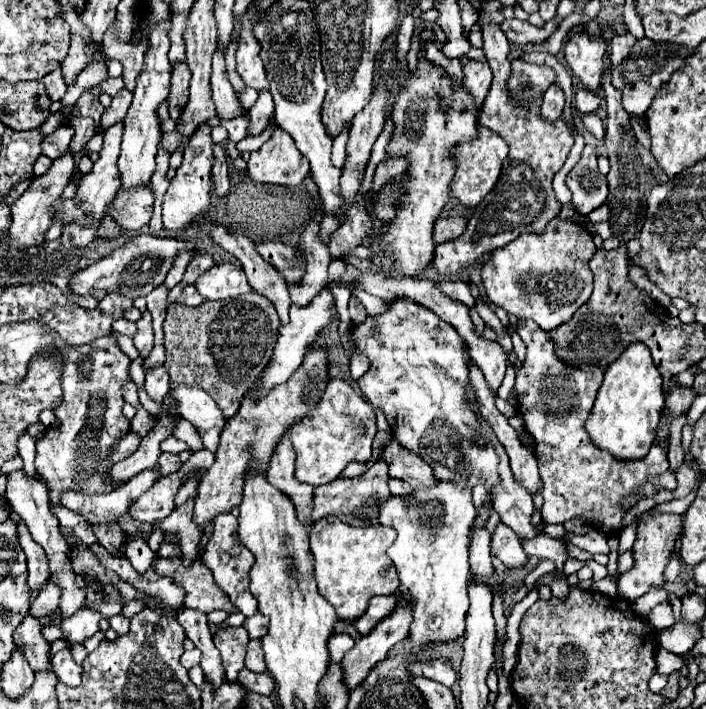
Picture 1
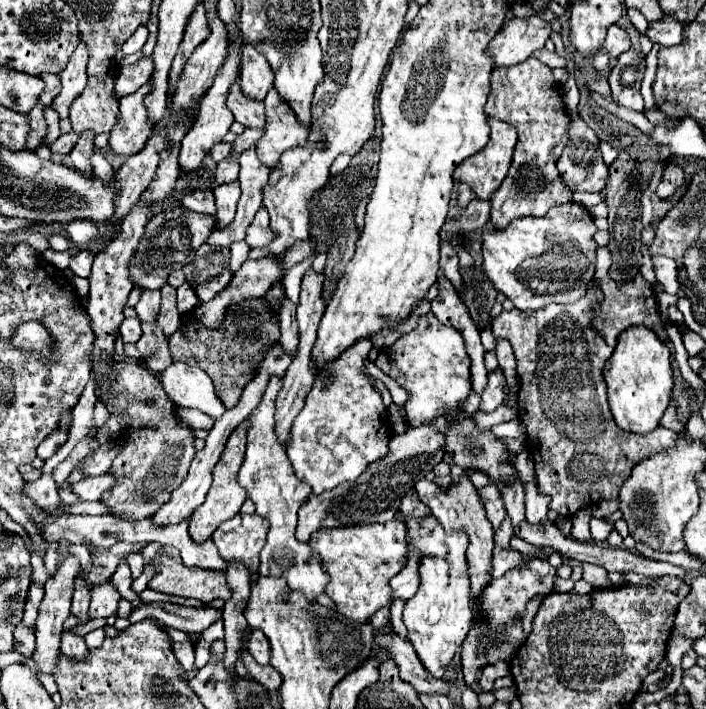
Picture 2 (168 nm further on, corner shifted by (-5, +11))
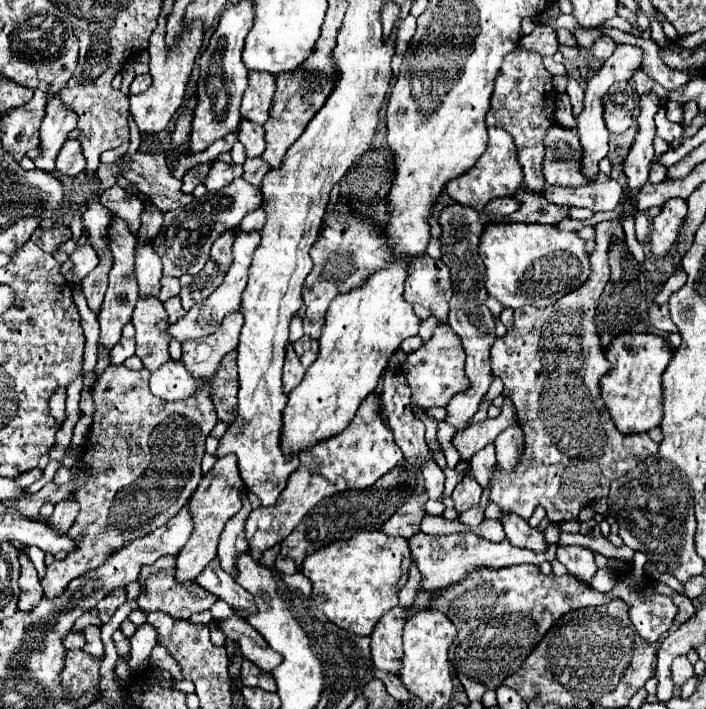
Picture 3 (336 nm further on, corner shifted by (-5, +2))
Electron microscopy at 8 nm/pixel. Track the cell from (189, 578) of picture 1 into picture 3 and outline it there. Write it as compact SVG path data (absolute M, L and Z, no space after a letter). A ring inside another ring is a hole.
M161 557L153 565L145 565L145 569L141 569L139 579L137 579L141 585L141 595L137 597L137 605L141 611L145 613L165 611L175 619L189 619L193 613L207 611L217 601L207 589L203 589L197 583L177 585L173 573L175 573L175 557Z

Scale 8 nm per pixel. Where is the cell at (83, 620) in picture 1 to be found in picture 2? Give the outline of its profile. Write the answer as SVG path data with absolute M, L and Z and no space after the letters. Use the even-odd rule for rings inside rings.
M111 582L99 584L91 588L91 606L89 606L89 618L109 618L117 612L117 602L119 602L119 592Z

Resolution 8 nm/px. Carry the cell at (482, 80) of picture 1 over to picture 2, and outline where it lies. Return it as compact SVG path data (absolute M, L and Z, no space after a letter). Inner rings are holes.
M539 16L511 18L505 20L497 36L489 42L487 54L493 58L493 64L497 68L511 66L521 60L527 60L537 48L545 44L549 34L551 34L551 24Z

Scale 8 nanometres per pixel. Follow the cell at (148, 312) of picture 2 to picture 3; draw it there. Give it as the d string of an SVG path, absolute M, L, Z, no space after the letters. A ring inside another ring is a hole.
M143 243L137 247L137 283L139 295L157 295L161 281L161 257L153 251L153 243Z

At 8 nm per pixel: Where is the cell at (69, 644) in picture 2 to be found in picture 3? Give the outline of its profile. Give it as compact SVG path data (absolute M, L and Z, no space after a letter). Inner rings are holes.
M71 631L71 633L63 639L63 645L65 645L65 649L83 649L85 637L83 637L81 631Z

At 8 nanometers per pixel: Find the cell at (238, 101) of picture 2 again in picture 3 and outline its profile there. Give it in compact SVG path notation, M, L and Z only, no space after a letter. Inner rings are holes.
M243 121L239 141L243 143L247 157L261 157L265 151L265 131L257 123Z

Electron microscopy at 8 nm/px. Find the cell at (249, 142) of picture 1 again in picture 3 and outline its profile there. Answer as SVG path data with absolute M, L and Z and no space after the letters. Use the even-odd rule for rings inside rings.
M205 163L205 165L199 165L199 169L195 167L195 169L191 169L191 171L187 171L185 173L185 177L183 177L183 185L181 185L181 193L191 193L203 179L205 179L205 173L207 173L207 169L209 169L209 163Z

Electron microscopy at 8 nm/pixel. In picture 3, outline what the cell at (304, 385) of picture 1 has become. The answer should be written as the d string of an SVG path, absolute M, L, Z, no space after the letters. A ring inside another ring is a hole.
M225 455L217 459L215 467L199 481L199 487L195 489L189 501L193 533L185 543L185 547L177 553L177 565L175 565L177 583L183 585L189 581L195 581L195 577L217 557L217 541L219 541L221 529L241 509L241 485L243 481L237 473L237 457L233 455Z

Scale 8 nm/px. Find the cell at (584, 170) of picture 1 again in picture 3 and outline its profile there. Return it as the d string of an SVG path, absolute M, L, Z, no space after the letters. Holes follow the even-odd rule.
M553 125L543 137L543 145L545 145L543 177L547 183L569 187L579 187L587 183L579 169L581 145L577 141L575 131L565 129L561 125Z

